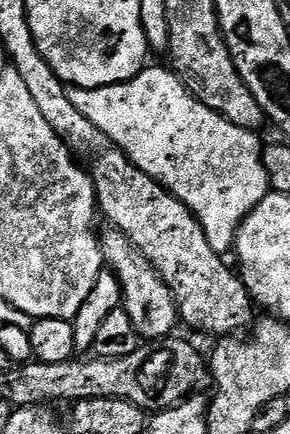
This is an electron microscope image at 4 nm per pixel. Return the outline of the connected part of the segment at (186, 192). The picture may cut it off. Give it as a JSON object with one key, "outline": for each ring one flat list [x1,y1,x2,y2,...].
{"outline":[[147,66,140,73,121,85,107,85,101,89,68,89,68,98,94,127,98,127,115,145,126,154,138,168,146,171,159,185,169,189,174,196,200,220,206,231,210,247,221,255,235,246,236,232,240,224,266,199,270,192,262,141,250,129,243,129,230,123,212,108,198,100,172,72,171,68]]}

